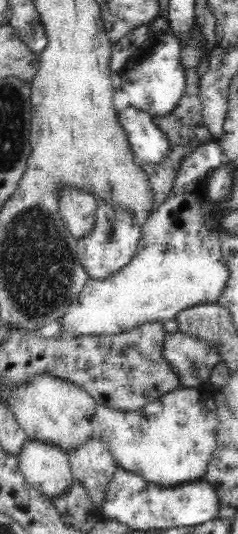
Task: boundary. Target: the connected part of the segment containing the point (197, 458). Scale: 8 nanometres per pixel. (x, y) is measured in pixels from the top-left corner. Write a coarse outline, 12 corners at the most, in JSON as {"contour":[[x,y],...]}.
{"contour":[[180,387],[134,411],[96,404],[118,467],[157,486],[204,478],[215,399]]}

